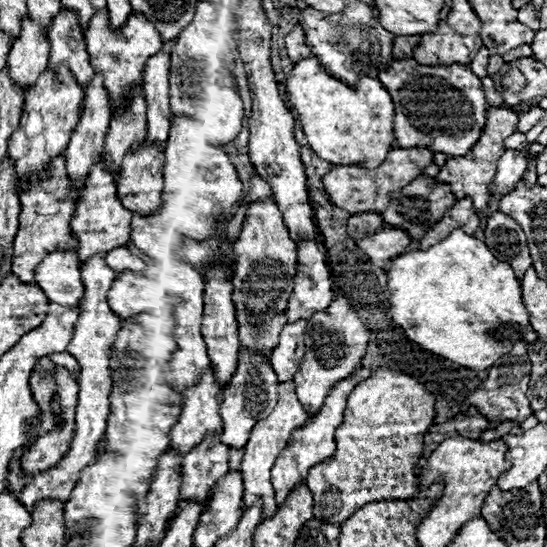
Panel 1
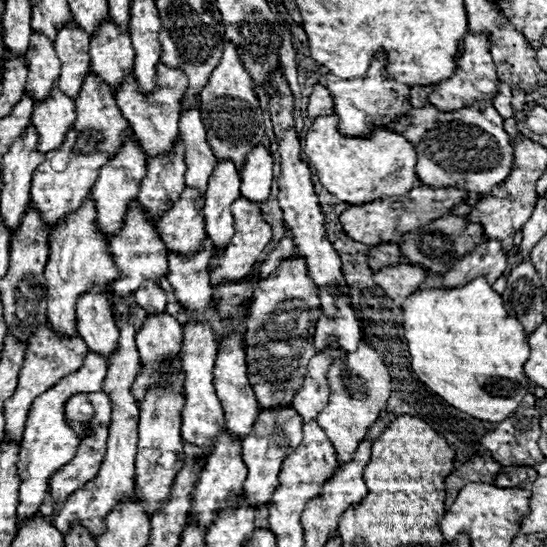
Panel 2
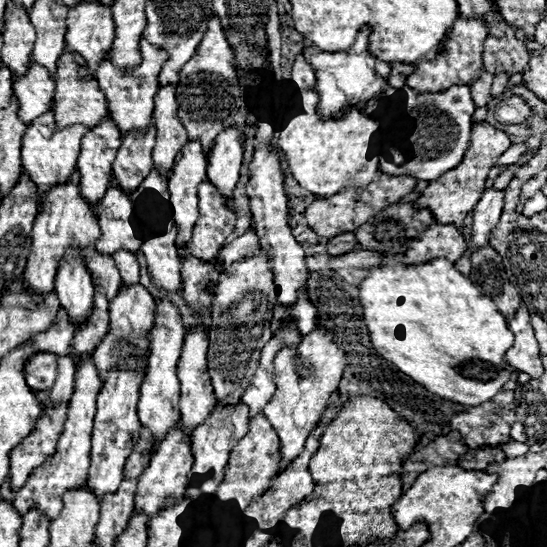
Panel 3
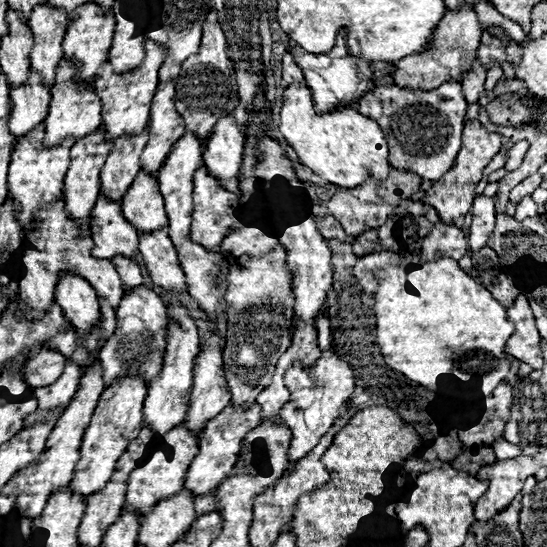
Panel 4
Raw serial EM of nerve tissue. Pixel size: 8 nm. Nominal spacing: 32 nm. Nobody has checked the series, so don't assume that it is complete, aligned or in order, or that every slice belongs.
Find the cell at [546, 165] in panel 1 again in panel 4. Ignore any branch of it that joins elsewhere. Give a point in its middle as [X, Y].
[529, 186]

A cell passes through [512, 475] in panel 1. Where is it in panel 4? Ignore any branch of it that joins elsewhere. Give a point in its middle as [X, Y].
[507, 478]

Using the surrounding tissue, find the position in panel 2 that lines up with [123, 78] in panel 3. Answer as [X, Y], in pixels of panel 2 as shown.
[145, 106]

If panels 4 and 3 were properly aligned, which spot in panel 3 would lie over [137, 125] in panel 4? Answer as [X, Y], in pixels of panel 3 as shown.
[143, 127]

